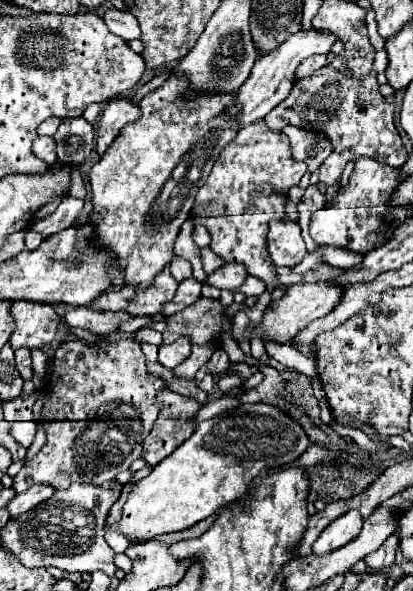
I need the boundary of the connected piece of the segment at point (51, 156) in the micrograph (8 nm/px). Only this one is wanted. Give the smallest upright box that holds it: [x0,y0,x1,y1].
[31,136,57,164]

